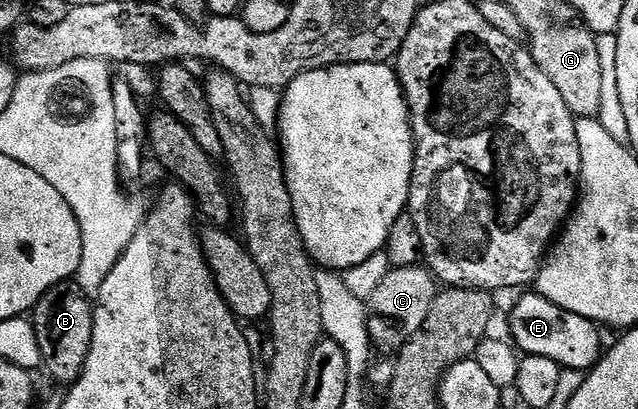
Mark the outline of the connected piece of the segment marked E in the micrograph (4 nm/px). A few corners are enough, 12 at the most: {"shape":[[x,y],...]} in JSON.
{"shape":[[537,292],[510,314],[523,355],[589,372],[604,353],[599,327]]}

